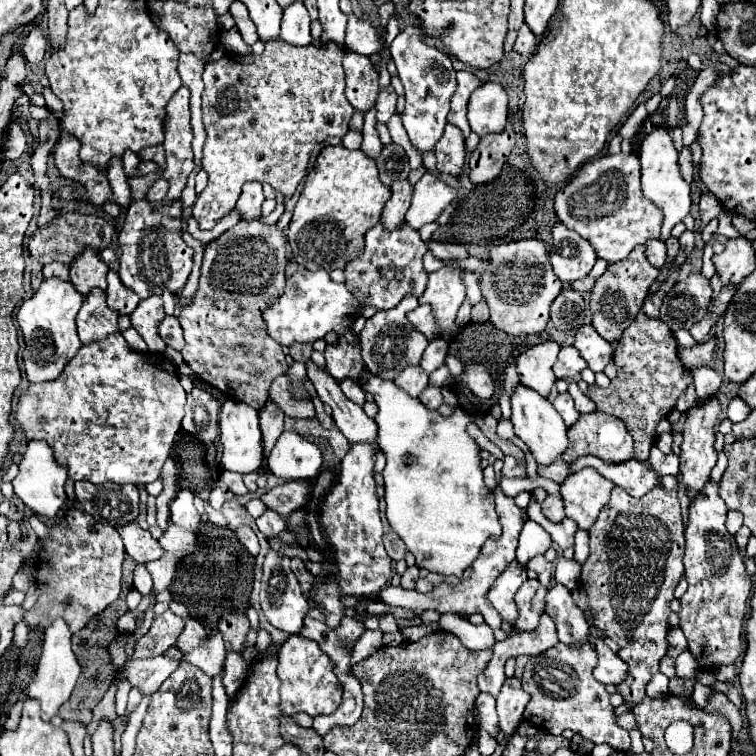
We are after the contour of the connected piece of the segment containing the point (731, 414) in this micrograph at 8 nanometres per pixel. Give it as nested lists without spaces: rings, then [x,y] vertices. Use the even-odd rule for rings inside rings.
[[[736,397],[734,401],[728,403],[728,419],[730,419],[732,423],[744,421],[744,419],[750,415],[750,411],[752,411],[752,409],[750,409],[740,397]]]

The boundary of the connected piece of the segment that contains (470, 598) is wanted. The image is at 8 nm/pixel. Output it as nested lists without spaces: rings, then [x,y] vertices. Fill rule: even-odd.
[[[494,489],[494,495],[496,495],[496,511],[498,511],[498,519],[500,519],[500,525],[502,525],[502,535],[500,539],[490,539],[486,541],[486,545],[482,547],[482,553],[478,555],[478,559],[474,561],[474,565],[470,565],[466,569],[466,573],[462,577],[446,577],[446,581],[442,581],[442,585],[436,585],[434,591],[430,593],[418,593],[418,591],[406,591],[406,589],[400,589],[400,587],[384,587],[382,593],[380,593],[380,601],[384,605],[388,605],[388,609],[384,611],[384,615],[392,615],[392,609],[396,607],[402,607],[402,609],[408,609],[412,611],[414,615],[422,615],[424,611],[432,609],[432,611],[438,611],[438,613],[458,613],[462,617],[468,617],[472,613],[482,613],[484,615],[484,621],[492,627],[492,629],[500,629],[500,617],[498,617],[498,611],[490,605],[490,601],[486,599],[486,593],[490,591],[490,587],[494,585],[494,581],[498,579],[498,575],[508,567],[508,563],[512,559],[516,559],[516,545],[518,545],[518,535],[522,531],[522,525],[524,525],[524,509],[516,507],[514,499],[506,497],[500,489]]]

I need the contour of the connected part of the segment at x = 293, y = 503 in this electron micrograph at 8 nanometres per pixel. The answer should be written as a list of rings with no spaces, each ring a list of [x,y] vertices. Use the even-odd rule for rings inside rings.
[[[300,479],[300,481],[288,481],[282,483],[270,491],[266,491],[260,501],[268,507],[274,509],[280,515],[290,515],[292,511],[300,509],[306,505],[308,501],[308,493],[310,493],[310,481]]]

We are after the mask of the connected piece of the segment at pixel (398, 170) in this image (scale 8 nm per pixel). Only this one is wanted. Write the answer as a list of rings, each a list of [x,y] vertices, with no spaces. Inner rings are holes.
[[[396,143],[382,149],[380,157],[376,159],[376,167],[378,167],[378,173],[380,173],[380,181],[386,187],[390,187],[394,181],[406,179],[408,173],[410,173],[408,157],[406,157],[404,149],[398,147]]]

